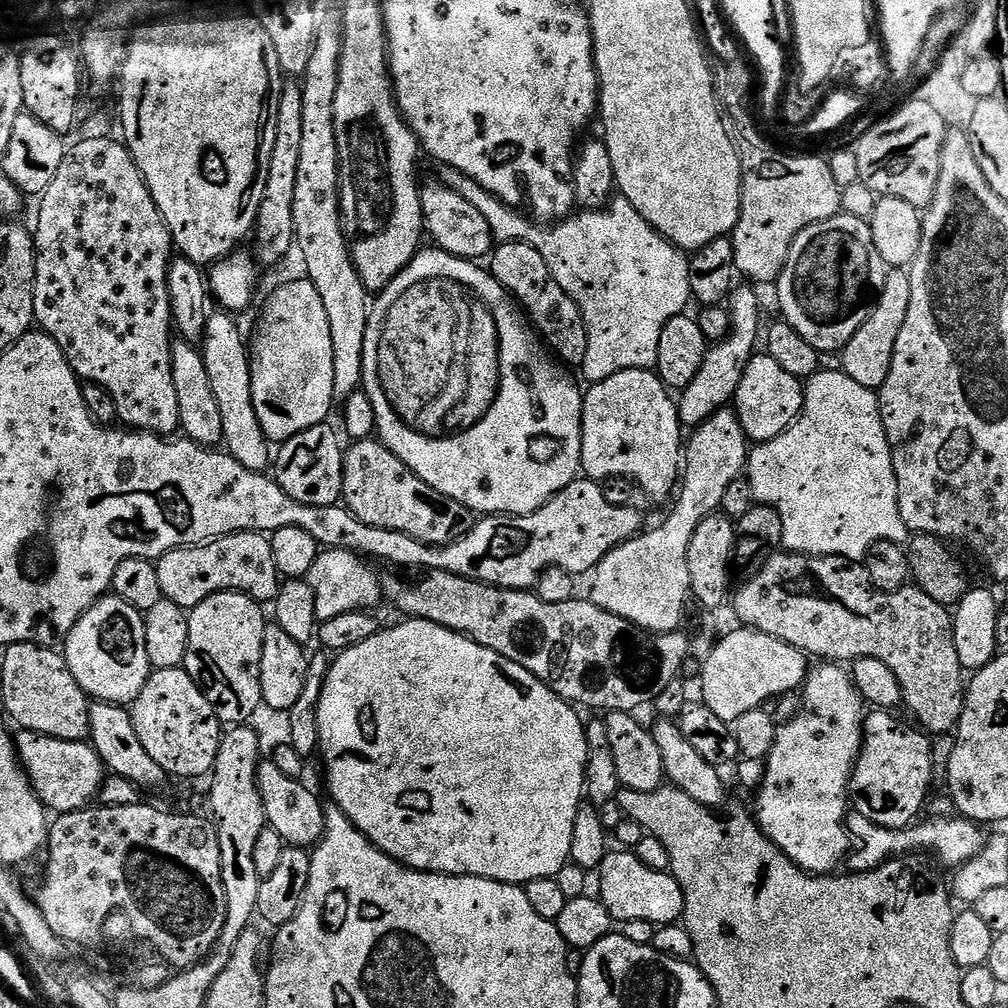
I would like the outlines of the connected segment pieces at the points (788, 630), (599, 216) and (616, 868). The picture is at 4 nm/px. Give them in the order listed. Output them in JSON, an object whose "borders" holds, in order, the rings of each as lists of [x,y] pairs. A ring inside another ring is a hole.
{"borders":[[[[777,554],[756,573],[745,579],[736,596],[736,616],[741,625],[755,628],[770,638],[778,638],[809,658],[821,656],[824,662],[855,662],[878,658],[894,674],[900,687],[903,707],[916,715],[921,729],[951,733],[960,723],[964,709],[966,672],[958,662],[952,629],[953,613],[921,588],[909,586],[897,592],[880,592],[870,582],[863,563],[841,556],[797,556]]],[[[453,168],[439,169],[439,183],[474,206],[482,218],[486,218],[492,231],[492,239],[496,242],[519,242],[534,246],[542,258],[546,258],[546,266],[550,266],[550,274],[558,281],[558,286],[574,298],[574,302],[582,310],[584,321],[588,327],[588,349],[586,362],[582,372],[589,385],[602,382],[622,370],[635,368],[655,369],[658,358],[658,342],[662,338],[662,330],[668,323],[685,311],[684,308],[693,299],[690,286],[690,260],[685,253],[674,247],[664,235],[630,202],[623,198],[613,199],[607,208],[599,212],[581,211],[551,226],[541,226],[533,222],[523,211],[506,206],[498,198],[494,198],[482,186],[478,186],[470,178],[466,178]]],[[[612,850],[608,857],[600,863],[598,869],[600,875],[600,892],[598,899],[604,903],[606,910],[610,910],[613,921],[616,922],[650,922],[657,926],[677,923],[684,914],[684,895],[682,886],[672,877],[671,871],[659,872],[650,870],[646,862],[642,862],[636,857],[632,850]]]]}

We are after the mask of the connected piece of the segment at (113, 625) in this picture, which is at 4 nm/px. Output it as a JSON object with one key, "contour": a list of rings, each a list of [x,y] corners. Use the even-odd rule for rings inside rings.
{"contour":[[[115,594],[104,596],[78,620],[63,641],[62,655],[80,689],[105,704],[131,705],[154,671],[146,654],[143,615]]]}

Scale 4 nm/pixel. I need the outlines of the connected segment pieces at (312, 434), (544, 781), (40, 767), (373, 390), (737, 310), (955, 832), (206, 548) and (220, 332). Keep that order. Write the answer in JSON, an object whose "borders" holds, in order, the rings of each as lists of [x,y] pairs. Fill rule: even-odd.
{"borders":[[[[325,422],[283,441],[284,448],[274,460],[274,479],[277,484],[298,502],[306,506],[330,506],[340,504],[344,495],[344,453],[340,440]]],[[[408,618],[403,622],[405,624],[396,624],[393,628],[385,627],[383,630],[376,632],[374,638],[370,638],[350,650],[339,653],[332,661],[332,669],[328,672],[328,677],[324,683],[318,712],[318,738],[320,739],[318,756],[319,759],[324,759],[324,776],[328,779],[328,792],[332,795],[331,803],[335,807],[340,808],[346,814],[346,818],[350,818],[352,825],[375,848],[382,850],[391,860],[397,860],[405,868],[413,868],[419,872],[437,872],[438,874],[446,874],[447,876],[477,876],[478,878],[486,878],[494,882],[519,884],[521,886],[528,884],[534,878],[557,876],[562,870],[562,866],[569,863],[570,842],[574,838],[574,818],[578,818],[578,810],[582,806],[582,801],[586,796],[584,775],[586,774],[586,766],[588,765],[588,743],[586,742],[586,734],[584,733],[586,727],[585,721],[583,719],[580,721],[579,714],[581,715],[581,713],[573,705],[569,704],[568,701],[563,700],[561,696],[550,691],[538,678],[534,678],[534,674],[530,674],[530,670],[518,666],[518,662],[514,662],[510,658],[502,658],[502,654],[498,654],[494,650],[490,650],[486,646],[474,642],[470,637],[452,632],[449,628],[438,626],[429,620]]],[[[17,731],[14,736],[16,755],[28,776],[36,797],[53,813],[77,812],[89,807],[99,797],[106,779],[104,761],[88,742],[66,742],[37,732]]],[[[435,246],[425,247],[417,252],[415,259],[375,297],[371,305],[366,326],[366,346],[362,358],[364,375],[362,390],[370,398],[370,406],[374,406],[375,435],[380,443],[386,445],[402,462],[406,462],[410,471],[418,474],[418,478],[422,478],[426,486],[434,486],[438,494],[446,494],[446,498],[454,498],[454,502],[462,502],[462,506],[466,506],[473,514],[525,516],[537,512],[581,475],[584,392],[572,381],[572,376],[568,373],[571,371],[561,367],[555,355],[540,339],[536,329],[526,319],[525,313],[521,311],[516,301],[492,277],[487,267],[480,267],[484,266],[452,256]]],[[[752,286],[737,287],[730,297],[730,311],[732,313],[732,334],[727,340],[720,344],[713,344],[709,347],[702,362],[702,370],[690,382],[690,386],[683,389],[678,396],[678,407],[680,410],[680,422],[685,429],[695,430],[715,415],[716,412],[725,411],[735,401],[738,382],[742,382],[742,374],[750,362],[750,358],[757,351],[756,339],[761,339],[762,328],[760,332],[760,300],[756,297],[757,289]]],[[[853,811],[849,813],[846,823],[851,839],[858,840],[858,852],[853,851],[846,860],[847,869],[852,872],[869,872],[886,863],[887,860],[919,852],[931,854],[934,860],[936,855],[937,865],[955,870],[970,862],[970,858],[978,854],[986,839],[985,829],[981,825],[974,820],[963,818],[928,818],[925,824],[916,822],[906,828],[882,828]]],[[[239,532],[233,536],[223,536],[221,540],[205,544],[198,548],[175,548],[155,561],[158,570],[158,582],[162,585],[165,600],[174,602],[185,610],[197,608],[206,598],[219,592],[242,592],[257,602],[275,601],[280,593],[282,577],[274,566],[272,541],[267,535],[258,532]]],[[[220,310],[213,311],[209,315],[202,341],[206,374],[210,374],[210,386],[214,386],[214,398],[218,398],[218,410],[222,410],[223,447],[226,449],[227,455],[233,456],[242,466],[246,466],[246,470],[267,473],[273,463],[274,452],[268,449],[270,441],[262,430],[262,422],[258,422],[258,413],[254,411],[254,394],[250,386],[250,378],[252,377],[250,348],[247,343],[244,345],[244,336],[240,333],[239,326],[232,320],[235,319],[229,318]]]]}

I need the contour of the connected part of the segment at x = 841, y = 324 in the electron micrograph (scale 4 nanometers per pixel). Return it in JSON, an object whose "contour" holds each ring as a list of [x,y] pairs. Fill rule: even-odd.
{"contour":[[[841,214],[825,220],[822,228],[820,231],[828,232],[818,233],[809,244],[807,235],[796,239],[774,291],[784,311],[783,319],[814,350],[839,353],[858,334],[862,322],[870,318],[890,269],[882,262],[878,246],[874,246],[869,221]],[[800,248],[804,249],[800,252]]]}

